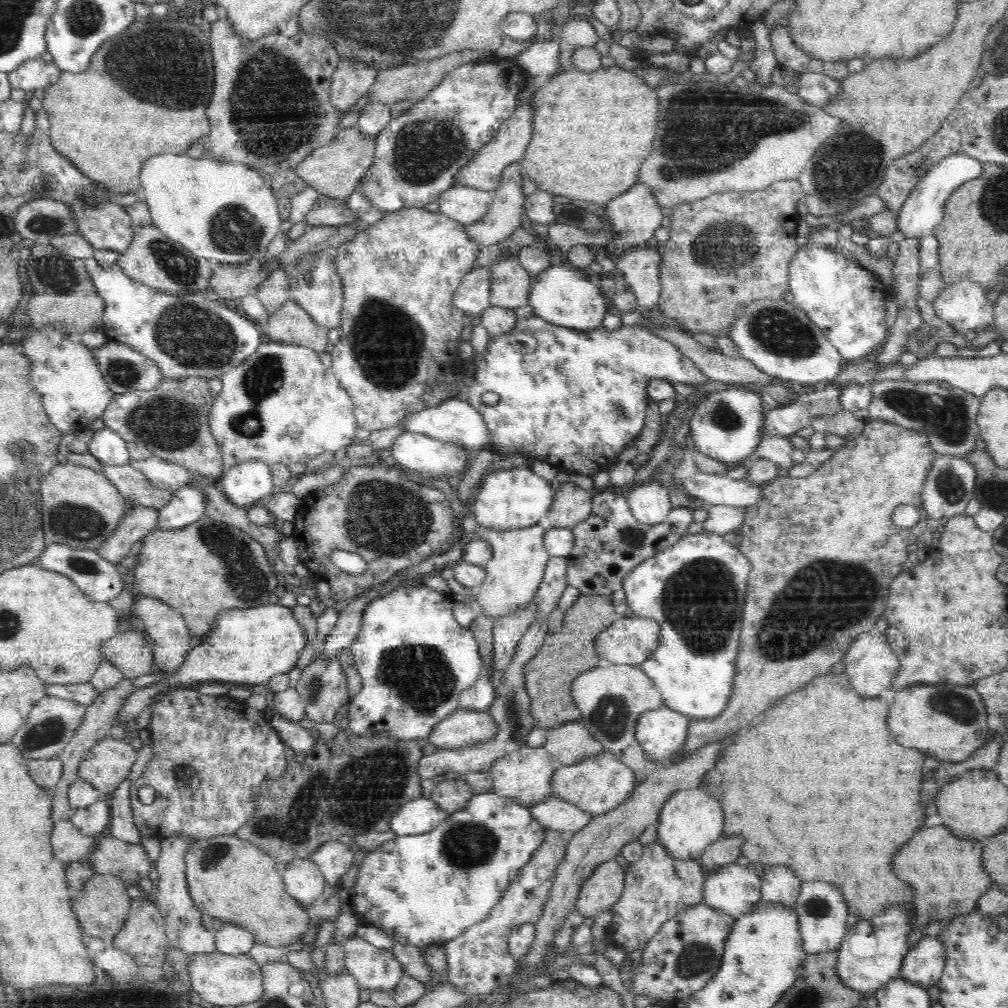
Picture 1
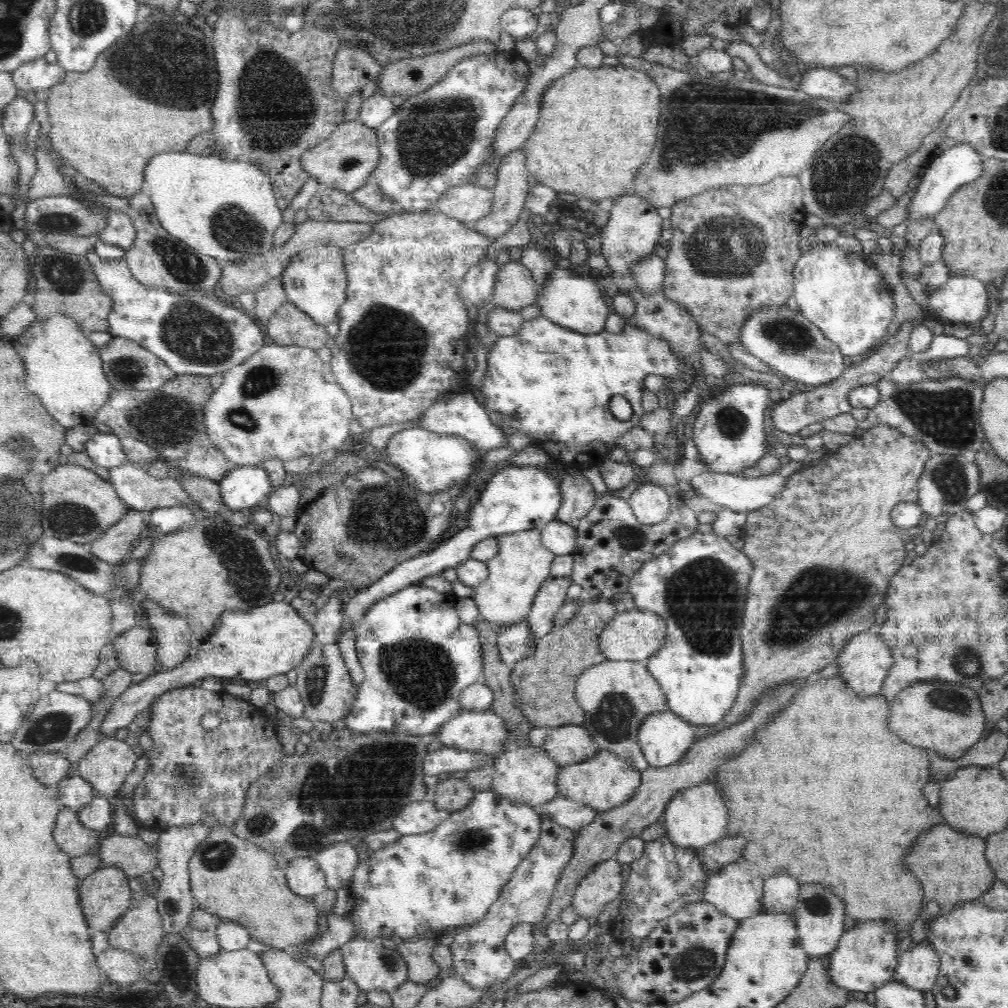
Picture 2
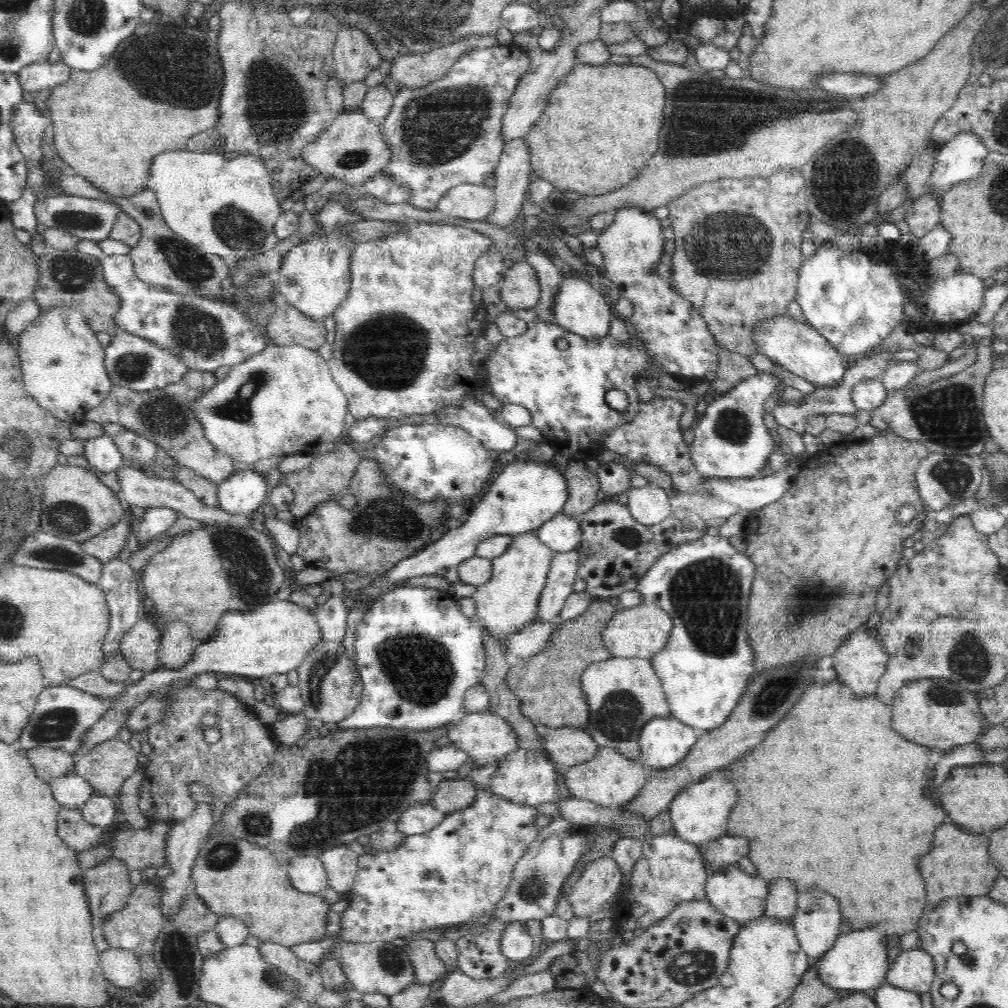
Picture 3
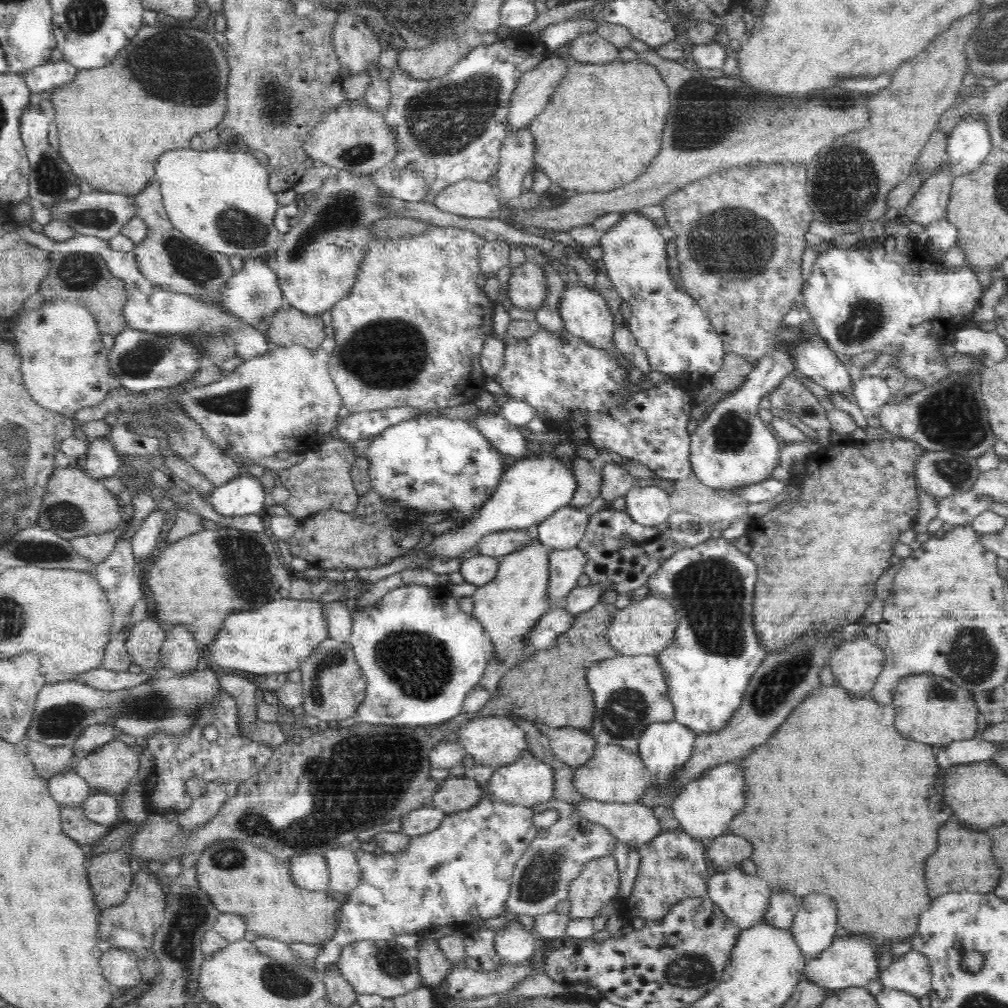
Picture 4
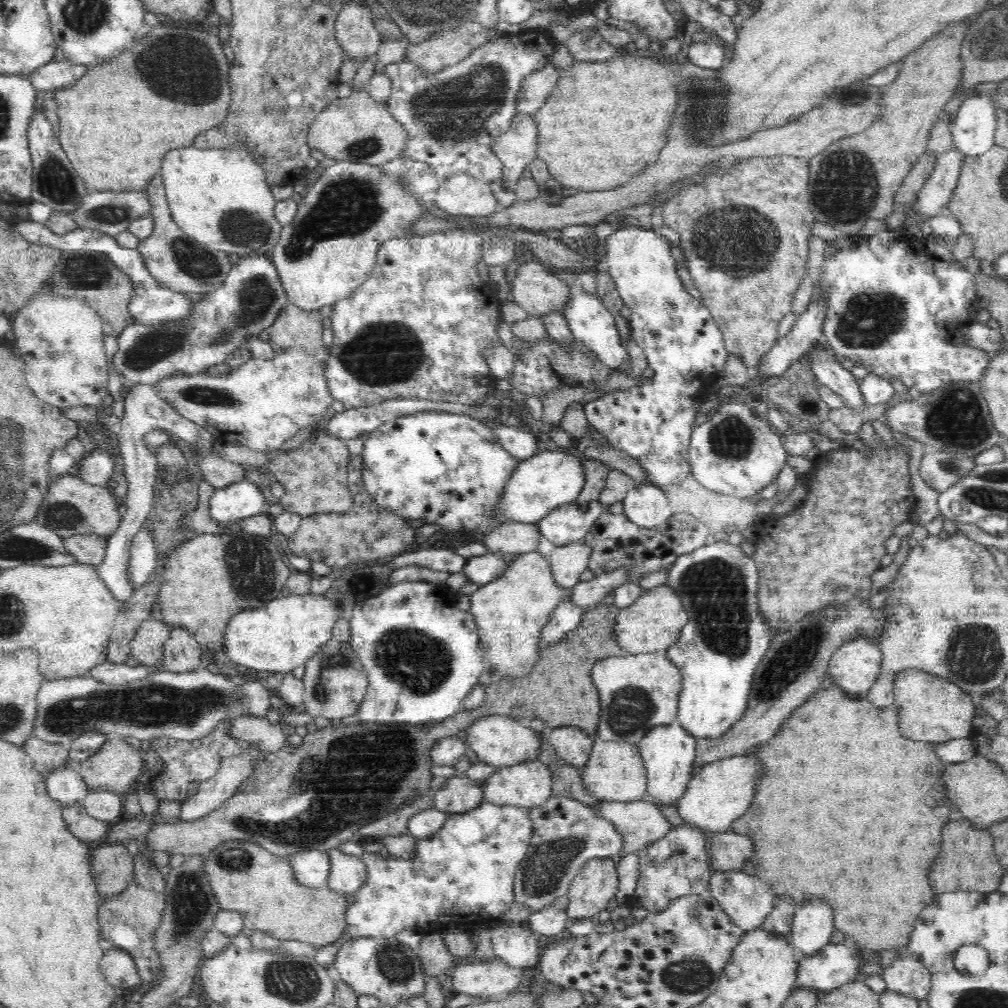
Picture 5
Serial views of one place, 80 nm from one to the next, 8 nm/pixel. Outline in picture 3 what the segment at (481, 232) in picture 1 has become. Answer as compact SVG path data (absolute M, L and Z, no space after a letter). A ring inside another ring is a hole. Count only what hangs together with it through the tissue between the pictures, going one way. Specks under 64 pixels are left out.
M525 137L514 138L514 140L510 140L510 142L506 142L494 172L496 186L494 186L493 190L497 197L496 206L492 214L488 214L488 216L483 219L484 222L494 224L494 226L500 229L508 229L508 226L516 220L516 217L521 216L522 205L524 201L526 201L529 187L531 186L529 180L530 171L532 171L530 153L527 142L525 142Z

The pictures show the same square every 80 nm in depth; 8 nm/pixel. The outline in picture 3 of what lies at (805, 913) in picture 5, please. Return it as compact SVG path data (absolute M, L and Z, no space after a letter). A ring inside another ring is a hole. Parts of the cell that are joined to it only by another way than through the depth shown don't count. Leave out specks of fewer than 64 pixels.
M808 890L804 894L797 894L796 914L792 916L790 924L794 928L800 948L808 955L810 966L832 948L836 938L841 935L840 927L843 922L840 916L840 904L834 896L820 890Z

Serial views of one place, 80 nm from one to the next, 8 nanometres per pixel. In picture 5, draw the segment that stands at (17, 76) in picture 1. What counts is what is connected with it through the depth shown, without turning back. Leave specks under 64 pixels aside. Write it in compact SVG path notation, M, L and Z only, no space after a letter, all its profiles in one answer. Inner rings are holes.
M64 58L38 67L30 81L40 91L55 91L74 84L88 69L88 66L72 64Z

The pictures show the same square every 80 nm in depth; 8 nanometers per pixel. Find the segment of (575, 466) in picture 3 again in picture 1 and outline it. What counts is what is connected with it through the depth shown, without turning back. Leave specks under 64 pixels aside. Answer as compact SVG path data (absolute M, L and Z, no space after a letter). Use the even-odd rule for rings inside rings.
M572 482L556 487L552 506L546 514L551 528L572 528L590 516L594 491L585 490Z

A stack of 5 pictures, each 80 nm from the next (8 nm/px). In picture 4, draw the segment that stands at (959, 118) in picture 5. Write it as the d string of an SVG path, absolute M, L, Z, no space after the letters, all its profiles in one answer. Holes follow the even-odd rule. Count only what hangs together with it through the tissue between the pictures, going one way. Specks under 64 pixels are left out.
M964 116L962 122L956 124L956 128L949 134L948 144L945 152L945 162L950 165L952 177L960 177L974 173L984 163L984 159L990 154L993 146L990 140L987 126L983 116Z

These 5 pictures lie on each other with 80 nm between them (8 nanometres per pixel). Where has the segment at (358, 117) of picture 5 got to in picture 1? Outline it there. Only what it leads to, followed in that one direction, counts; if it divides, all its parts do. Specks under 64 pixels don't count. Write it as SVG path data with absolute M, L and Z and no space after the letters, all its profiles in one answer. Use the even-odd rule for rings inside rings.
M357 127L337 130L335 137L326 145L317 148L308 154L296 168L296 175L314 188L318 195L332 199L347 198L360 186L364 174L372 167L375 159L376 139L364 136Z

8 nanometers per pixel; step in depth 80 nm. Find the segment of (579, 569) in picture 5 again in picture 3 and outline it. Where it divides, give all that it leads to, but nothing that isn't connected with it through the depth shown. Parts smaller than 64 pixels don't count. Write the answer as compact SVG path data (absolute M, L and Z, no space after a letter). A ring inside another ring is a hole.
M553 552L546 586L540 593L535 612L539 622L557 622L566 599L572 594L576 582L579 552Z

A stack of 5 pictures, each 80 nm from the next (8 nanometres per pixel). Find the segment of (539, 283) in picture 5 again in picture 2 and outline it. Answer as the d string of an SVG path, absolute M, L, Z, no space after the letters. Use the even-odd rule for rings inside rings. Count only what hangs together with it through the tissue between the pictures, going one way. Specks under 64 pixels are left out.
M509 261L498 269L491 301L497 307L519 311L535 305L540 288L521 261Z

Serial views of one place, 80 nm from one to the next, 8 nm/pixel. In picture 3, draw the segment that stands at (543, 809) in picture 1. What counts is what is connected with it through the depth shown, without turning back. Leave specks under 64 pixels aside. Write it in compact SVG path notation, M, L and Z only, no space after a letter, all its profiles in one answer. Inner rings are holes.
M575 797L560 799L554 803L557 803L557 807L560 811L560 816L572 824L585 825L586 827L592 825L604 825L604 827L616 829L616 831L618 831L622 837L632 837L642 840L646 836L649 837L648 828L650 820L644 820L643 816L640 816L639 814L633 814L633 812L622 810L622 805L598 806L595 802L581 800Z

